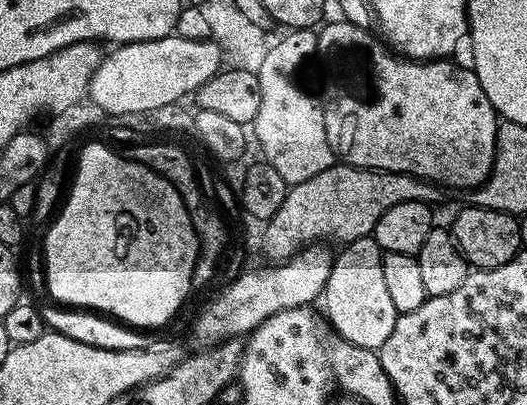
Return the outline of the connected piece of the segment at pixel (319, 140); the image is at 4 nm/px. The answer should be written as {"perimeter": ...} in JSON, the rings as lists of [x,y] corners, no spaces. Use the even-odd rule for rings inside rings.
{"perimeter":[[[312,29],[289,30],[280,40],[276,39],[271,44],[269,52],[263,58],[260,71],[256,73],[258,86],[262,89],[262,106],[258,109],[254,124],[256,139],[260,142],[261,153],[264,154],[263,162],[275,169],[285,185],[310,181],[310,177],[318,177],[318,173],[322,173],[334,163],[332,146],[326,137],[323,106],[318,105],[317,96],[315,99],[300,80],[300,74],[303,73],[308,59],[316,59],[316,37],[317,32]]]}

